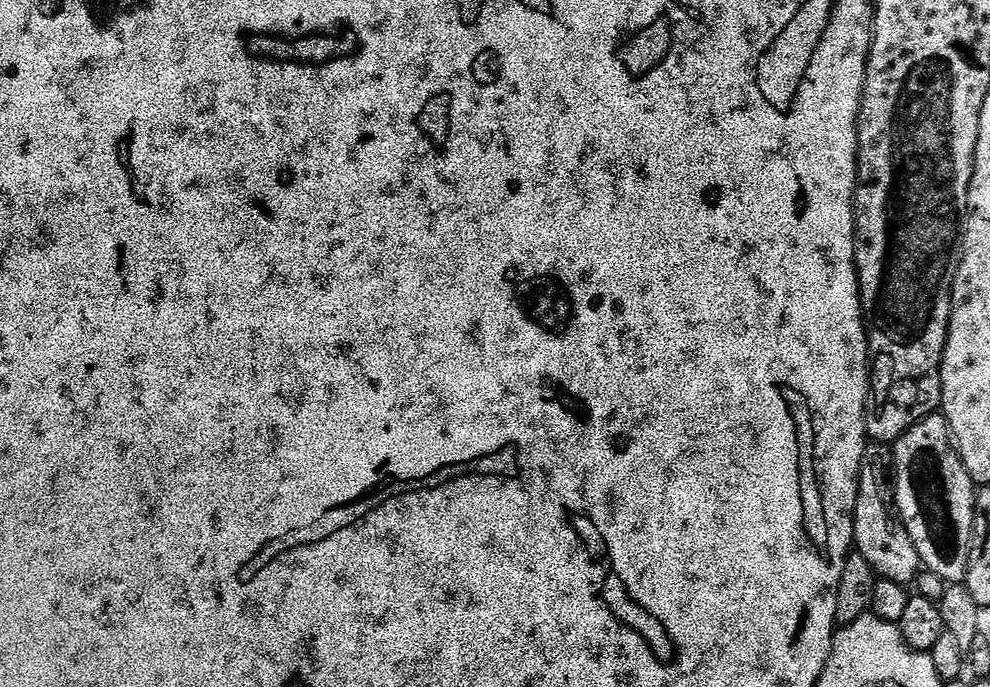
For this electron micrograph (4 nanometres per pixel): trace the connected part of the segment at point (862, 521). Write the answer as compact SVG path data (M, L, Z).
M876 446L863 449L860 456L858 487L856 489L856 514L852 517L852 539L855 551L870 562L881 580L911 585L922 571L920 555L900 519L895 507L894 496L890 491L890 476L884 473L884 464L880 461L881 449Z

